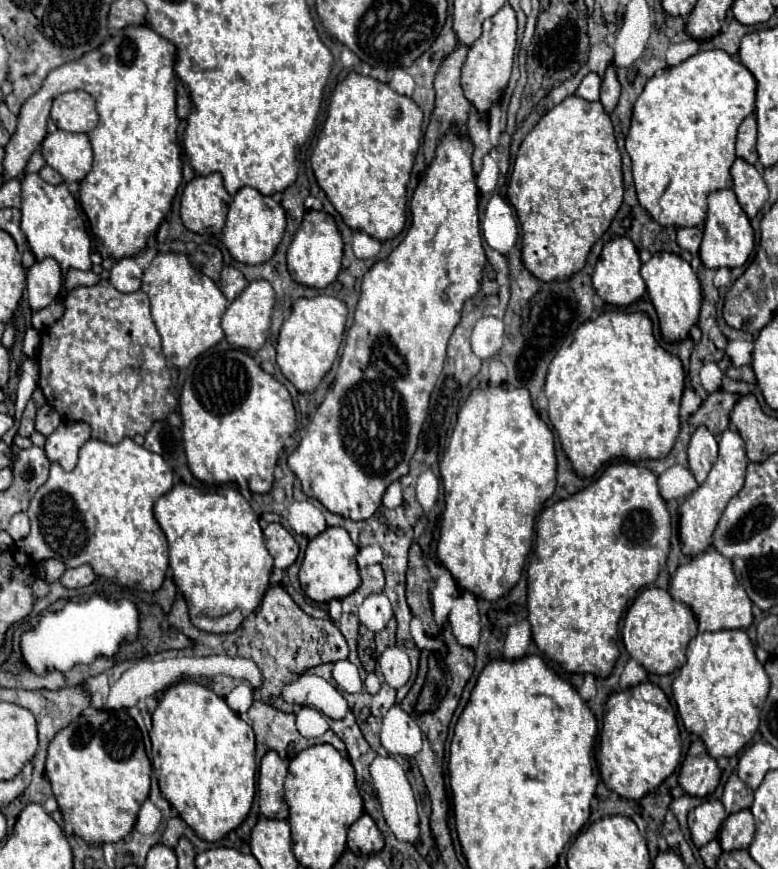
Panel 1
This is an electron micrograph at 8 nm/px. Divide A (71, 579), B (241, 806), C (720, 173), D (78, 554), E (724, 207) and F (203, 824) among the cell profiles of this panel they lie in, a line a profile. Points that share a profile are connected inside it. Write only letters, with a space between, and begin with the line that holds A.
A
B F
C
D
E

